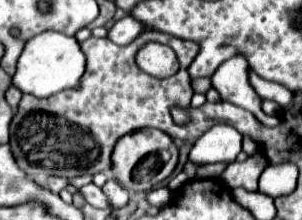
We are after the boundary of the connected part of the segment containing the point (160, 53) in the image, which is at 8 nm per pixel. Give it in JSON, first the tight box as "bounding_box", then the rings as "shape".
{"bounding_box":[136,43,178,77],"shape":[[[158,43],[144,45],[136,55],[136,65],[152,77],[170,77],[178,71],[176,53],[170,47]]]}

